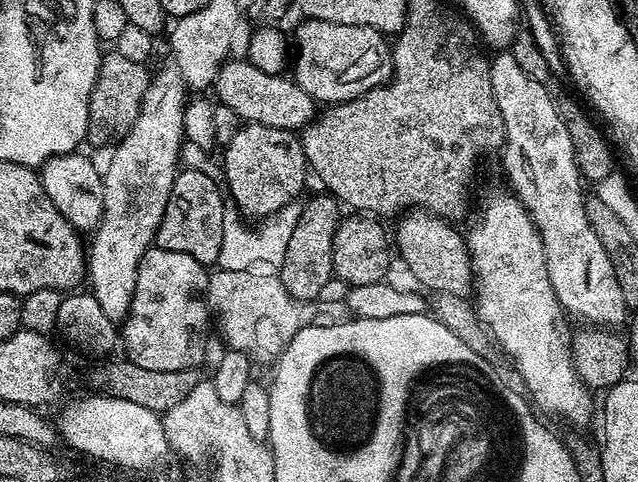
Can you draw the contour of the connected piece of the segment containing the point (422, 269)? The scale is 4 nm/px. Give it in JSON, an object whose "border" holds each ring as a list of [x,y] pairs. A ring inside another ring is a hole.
{"border":[[[423,210],[409,211],[407,214],[401,215],[396,222],[396,232],[394,228],[395,251],[398,253],[399,259],[400,256],[404,259],[409,274],[421,284],[421,286],[419,285],[421,289],[428,288],[429,293],[445,292],[446,294],[462,297],[467,297],[473,291],[472,253],[468,251],[465,237],[462,232],[456,229],[459,227],[455,223],[445,220],[442,216],[433,216],[431,212]]]}

